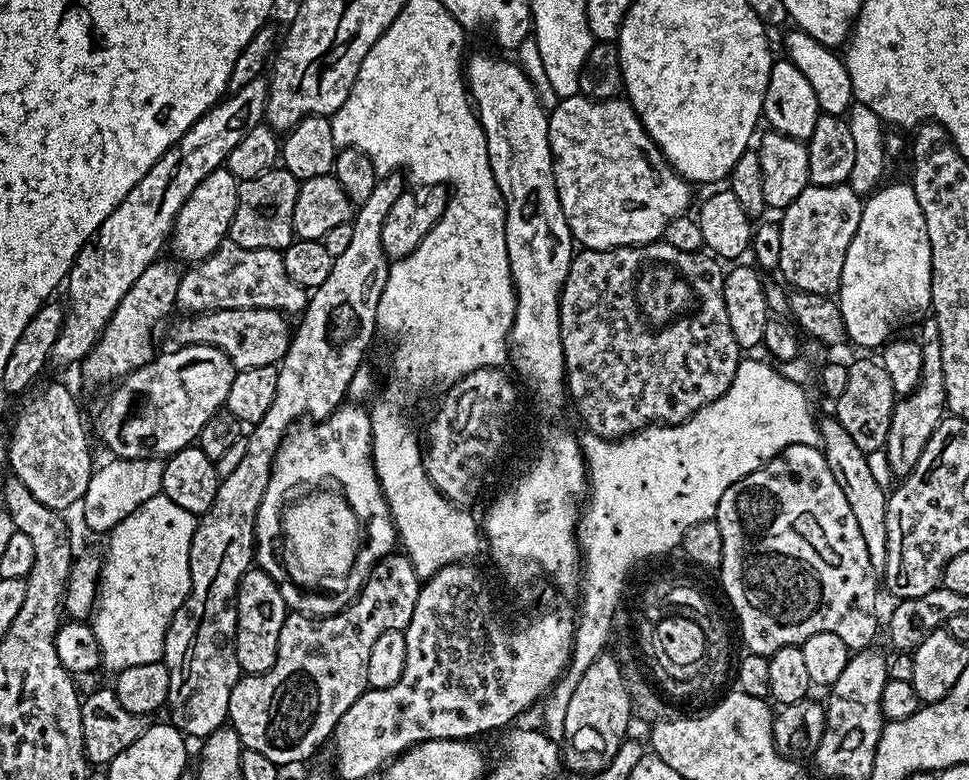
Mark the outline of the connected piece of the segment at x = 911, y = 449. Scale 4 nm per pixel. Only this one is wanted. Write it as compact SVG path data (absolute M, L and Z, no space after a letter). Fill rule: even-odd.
M928 318L919 325L918 343L922 350L922 374L918 386L909 396L899 397L890 418L890 430L884 443L884 452L892 471L897 477L903 478L914 470L922 450L926 450L926 442L934 434L934 430L946 415L946 390L942 374L942 334L938 334L938 322ZM925 323L925 324L924 324ZM924 324L924 325L923 325Z

